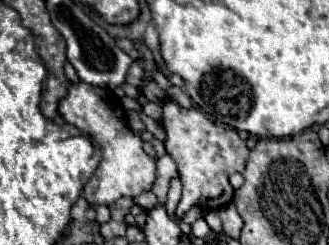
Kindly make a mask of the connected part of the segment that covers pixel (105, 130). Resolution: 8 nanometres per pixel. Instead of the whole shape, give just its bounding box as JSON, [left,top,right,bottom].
[59,83,155,205]

